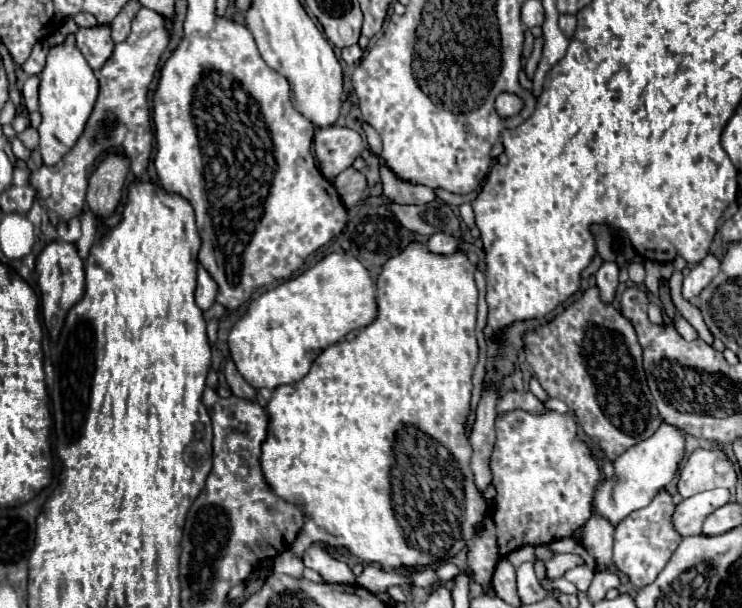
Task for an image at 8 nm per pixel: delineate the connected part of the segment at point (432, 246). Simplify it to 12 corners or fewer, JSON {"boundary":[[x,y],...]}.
{"boundary":[[446,233],[430,235],[432,253],[454,253],[458,239]]}

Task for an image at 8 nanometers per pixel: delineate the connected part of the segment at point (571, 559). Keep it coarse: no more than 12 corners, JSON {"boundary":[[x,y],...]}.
{"boundary":[[554,555],[544,561],[550,567],[570,567],[582,563],[580,555]]}

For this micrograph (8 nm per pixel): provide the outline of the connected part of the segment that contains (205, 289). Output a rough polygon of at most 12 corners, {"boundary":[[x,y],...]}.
{"boundary":[[200,265],[196,305],[208,311],[216,301],[218,283]]}

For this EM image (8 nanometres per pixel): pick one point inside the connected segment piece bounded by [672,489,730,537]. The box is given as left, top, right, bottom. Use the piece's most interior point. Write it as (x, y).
(690, 514)

